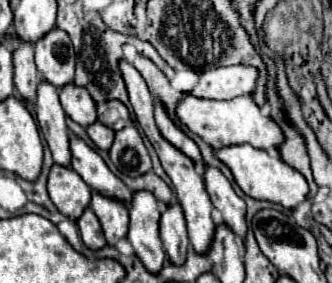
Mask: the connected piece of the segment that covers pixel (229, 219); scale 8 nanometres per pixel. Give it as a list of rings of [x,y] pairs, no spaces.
[[[204,166],[204,184],[206,184],[206,192],[210,194],[210,200],[212,200],[214,208],[220,212],[222,220],[238,236],[244,236],[246,234],[246,218],[244,218],[246,204],[232,190],[226,176],[214,166]]]

